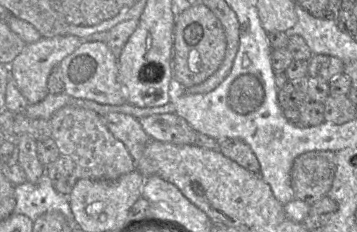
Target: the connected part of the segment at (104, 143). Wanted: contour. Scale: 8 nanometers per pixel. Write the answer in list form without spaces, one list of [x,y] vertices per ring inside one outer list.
[[[65,106],[49,119],[52,139],[60,155],[70,157],[78,166],[78,178],[115,180],[134,171],[135,163],[122,142],[117,140],[96,112],[74,106]]]

